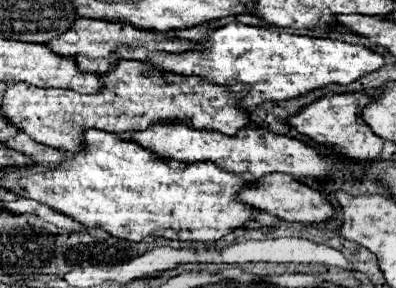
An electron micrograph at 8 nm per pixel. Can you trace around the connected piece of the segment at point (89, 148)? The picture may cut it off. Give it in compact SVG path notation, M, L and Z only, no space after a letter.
M98 129L82 133L82 149L72 157L44 173L26 173L20 181L26 183L30 199L68 215L86 229L100 227L128 241L142 241L154 235L210 245L232 229L244 227L254 211L236 201L236 193L244 183L250 183L250 177L222 171L208 161L178 163L158 159L136 143Z

